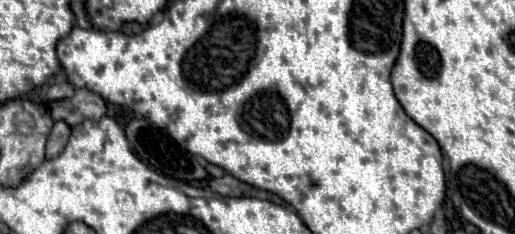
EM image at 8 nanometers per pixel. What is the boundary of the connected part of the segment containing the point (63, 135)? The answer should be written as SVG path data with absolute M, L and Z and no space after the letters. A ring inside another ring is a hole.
M56 122L48 140L48 148L46 148L46 160L52 160L52 156L58 156L64 148L64 144L68 142L70 136L70 126L66 122Z

